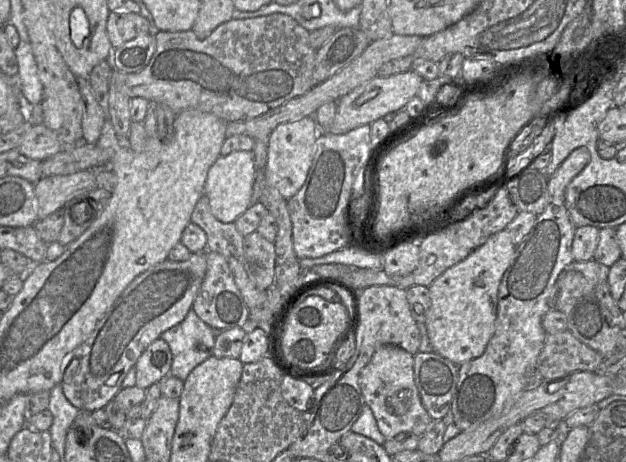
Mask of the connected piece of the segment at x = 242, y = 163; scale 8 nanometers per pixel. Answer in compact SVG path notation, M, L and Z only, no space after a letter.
M237 151L220 156L210 167L205 182L204 194L208 197L211 212L223 223L235 223L252 204L257 167L252 151Z

